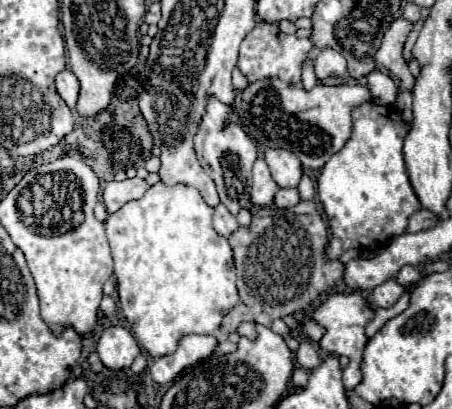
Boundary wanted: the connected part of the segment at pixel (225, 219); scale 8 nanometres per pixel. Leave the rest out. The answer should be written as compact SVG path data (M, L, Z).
M220 203L220 205L214 209L214 229L216 229L220 235L228 237L228 235L234 233L238 227L240 227L240 225L238 225L236 217L230 215L230 211L226 211L226 207L222 207L222 203Z

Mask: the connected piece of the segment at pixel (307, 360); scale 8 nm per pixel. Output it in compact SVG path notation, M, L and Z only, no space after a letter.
M308 339L302 341L302 347L296 353L296 361L300 363L300 367L310 369L310 371L320 365L320 355L318 355L316 347L312 345L312 341L308 341Z

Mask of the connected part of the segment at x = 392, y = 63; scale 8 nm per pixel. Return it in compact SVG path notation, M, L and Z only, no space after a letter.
M396 19L384 33L382 45L376 53L378 69L382 73L390 75L398 83L400 89L408 89L408 91L412 91L412 87L414 87L414 75L408 69L402 49L404 49L404 43L406 43L410 31L412 31L412 23L408 19Z

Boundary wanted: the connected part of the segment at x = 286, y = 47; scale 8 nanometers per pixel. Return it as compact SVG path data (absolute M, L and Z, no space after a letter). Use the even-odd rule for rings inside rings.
M258 21L256 27L246 35L246 39L240 45L242 53L238 55L238 67L246 75L250 83L260 81L260 79L270 79L278 77L286 83L298 83L300 73L302 73L302 63L308 55L308 43L296 35L284 35L278 25L274 23L264 23Z

